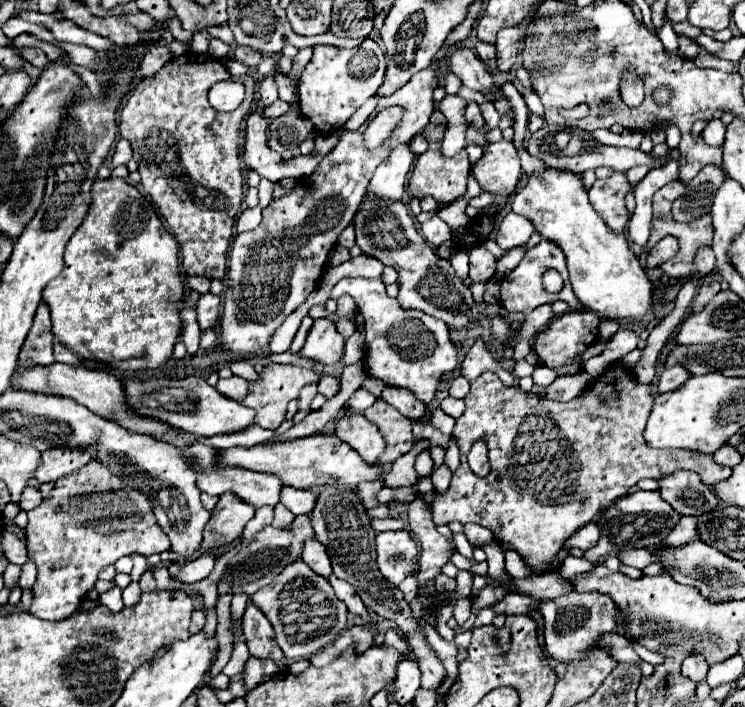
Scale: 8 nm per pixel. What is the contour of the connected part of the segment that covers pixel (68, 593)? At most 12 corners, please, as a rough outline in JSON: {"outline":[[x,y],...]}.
{"outline":[[147,497],[131,531],[103,535],[43,501],[29,511],[31,615],[67,619],[97,573],[159,545]]}

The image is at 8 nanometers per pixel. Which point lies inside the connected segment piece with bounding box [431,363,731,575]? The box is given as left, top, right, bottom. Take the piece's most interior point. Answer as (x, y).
(555, 466)

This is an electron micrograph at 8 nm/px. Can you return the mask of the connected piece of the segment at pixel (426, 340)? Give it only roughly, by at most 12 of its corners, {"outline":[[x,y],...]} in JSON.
{"outline":[[341,279],[365,319],[369,375],[429,405],[457,367],[447,325],[381,279]]}

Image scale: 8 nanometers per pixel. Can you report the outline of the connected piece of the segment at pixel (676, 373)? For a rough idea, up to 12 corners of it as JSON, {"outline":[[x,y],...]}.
{"outline":[[675,365],[665,369],[657,393],[679,389],[691,375]]}

